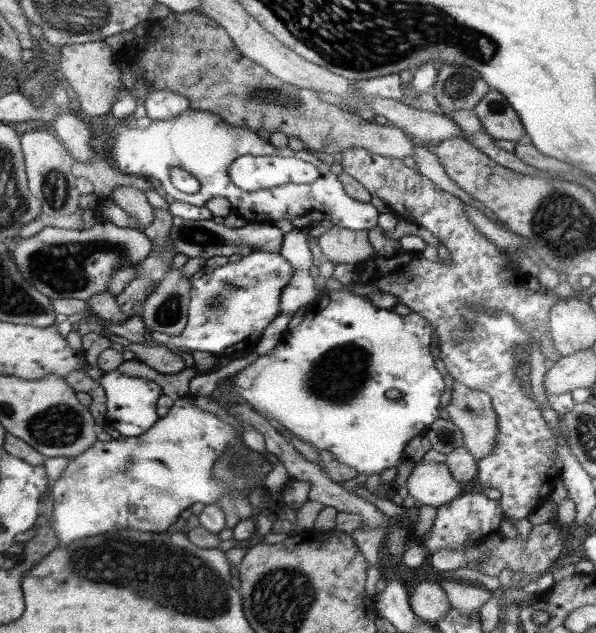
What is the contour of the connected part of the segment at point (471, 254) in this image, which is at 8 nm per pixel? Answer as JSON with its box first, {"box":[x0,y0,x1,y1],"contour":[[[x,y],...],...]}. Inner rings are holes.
{"box":[341,147,560,521],"contour":[[[352,147],[341,154],[342,170],[346,174],[362,183],[372,197],[381,198],[398,219],[405,219],[406,222],[417,223],[418,226],[427,228],[450,251],[451,261],[434,261],[433,257],[421,254],[417,254],[416,260],[412,260],[413,254],[403,249],[392,258],[384,258],[374,252],[368,260],[356,263],[355,267],[357,276],[362,276],[360,284],[374,282],[380,291],[396,296],[398,302],[411,308],[412,312],[424,316],[431,326],[435,327],[434,336],[438,337],[440,344],[439,358],[454,380],[474,390],[486,391],[490,395],[498,420],[496,448],[492,450],[492,454],[477,461],[478,480],[484,487],[498,489],[502,493],[499,504],[504,516],[518,521],[530,517],[550,498],[560,475],[556,469],[554,432],[546,424],[538,404],[524,394],[522,382],[516,378],[514,347],[520,343],[530,352],[530,337],[538,337],[539,325],[549,330],[548,313],[560,296],[542,285],[537,277],[525,277],[519,267],[512,266],[509,255],[500,252],[498,246],[468,220],[464,212],[464,202],[430,182],[418,170],[404,165],[398,158],[383,157],[363,148]]]}

